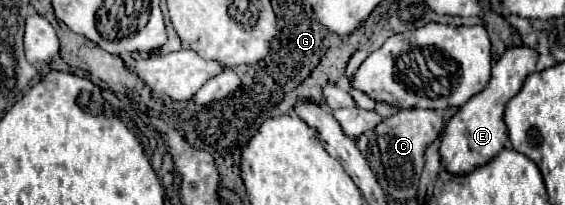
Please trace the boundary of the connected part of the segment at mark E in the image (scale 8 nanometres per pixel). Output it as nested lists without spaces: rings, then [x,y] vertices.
[[[510,46],[492,66],[492,78],[488,86],[472,96],[446,124],[440,138],[440,162],[442,168],[452,176],[464,176],[480,166],[486,166],[492,158],[496,158],[508,146],[508,130],[504,124],[504,108],[506,102],[516,96],[524,84],[524,78],[536,72],[538,52],[530,46]]]

